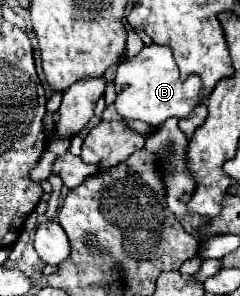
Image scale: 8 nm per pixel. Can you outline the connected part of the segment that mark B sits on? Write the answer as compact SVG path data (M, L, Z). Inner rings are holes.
M158 44L144 46L134 58L122 60L118 64L116 90L118 90L118 96L116 96L114 104L116 104L118 114L124 120L144 120L150 126L160 126L168 118L188 118L194 112L194 108L202 104L202 80L200 80L200 76L198 74L190 74L186 80L182 80L180 74L178 74L178 66L176 66L176 60L172 56L170 48L158 46Z

